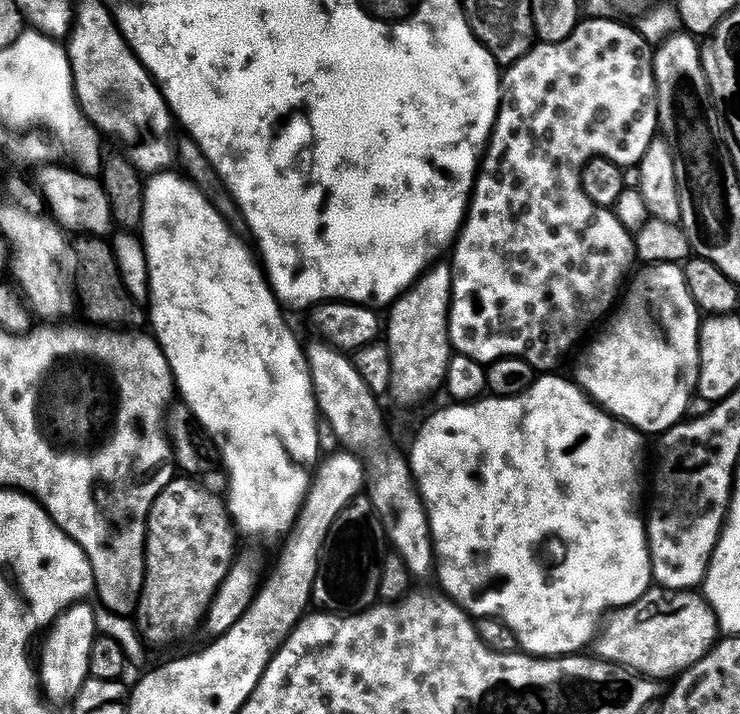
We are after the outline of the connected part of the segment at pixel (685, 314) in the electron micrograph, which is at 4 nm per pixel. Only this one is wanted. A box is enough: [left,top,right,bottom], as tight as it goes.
[575,264,702,434]

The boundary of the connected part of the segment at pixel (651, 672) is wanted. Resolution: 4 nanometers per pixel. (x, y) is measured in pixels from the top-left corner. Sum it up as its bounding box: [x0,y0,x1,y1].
[595,586,718,682]

